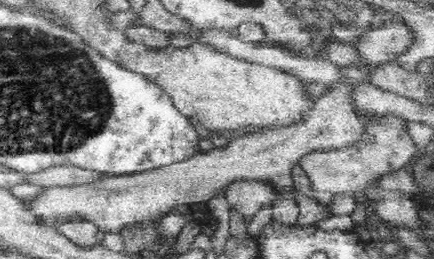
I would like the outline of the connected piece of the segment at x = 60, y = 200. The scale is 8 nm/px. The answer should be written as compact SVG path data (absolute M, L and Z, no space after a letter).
M388 16L384 17L382 27L371 29L361 35L358 44L354 46L354 61L338 69L337 81L330 82L330 85L323 90L323 93L318 95L313 102L310 102L309 107L299 115L297 122L290 123L289 126L263 126L259 130L249 130L243 137L232 139L225 148L214 148L206 153L201 152L186 161L152 169L148 172L125 174L124 176L108 176L103 179L97 179L97 181L91 181L91 183L81 183L81 185L43 188L33 197L22 198L22 207L30 215L33 215L38 223L49 227L83 219L83 221L93 223L100 231L117 234L123 227L131 223L159 221L168 215L169 209L173 206L208 202L217 193L223 192L229 183L239 181L239 179L269 181L278 192L293 191L291 170L300 164L301 157L304 154L353 145L355 141L359 141L363 137L363 134L366 133L364 125L362 125L362 120L356 113L355 97L357 97L357 87L369 85L372 80L372 73L381 64L395 62L399 56L404 55L416 43L416 33L412 31L412 26L408 25L407 21L390 21Z

